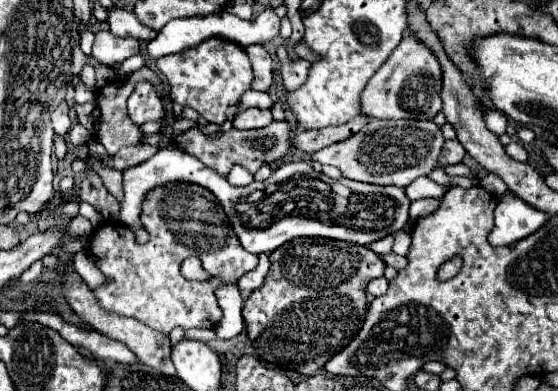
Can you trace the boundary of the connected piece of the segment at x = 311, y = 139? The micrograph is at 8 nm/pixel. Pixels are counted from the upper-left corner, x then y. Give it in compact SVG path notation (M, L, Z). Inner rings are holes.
M357 116L355 120L341 124L341 126L329 126L323 130L307 130L307 132L295 132L293 136L293 146L297 150L301 150L303 154L311 156L315 152L319 152L325 146L337 144L339 140L345 140L353 134L357 134L365 124L369 122L367 116Z

